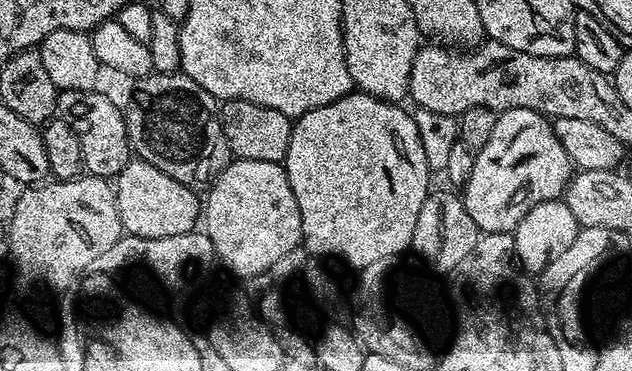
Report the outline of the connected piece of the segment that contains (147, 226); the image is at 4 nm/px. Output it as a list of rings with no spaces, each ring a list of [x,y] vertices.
[[[133,159],[128,162],[127,167],[114,179],[116,191],[116,206],[120,216],[120,228],[127,236],[145,237],[146,239],[162,239],[162,235],[182,235],[193,232],[197,228],[202,217],[202,201],[196,198],[197,190],[191,185],[178,183],[166,171],[158,171],[150,163]]]

